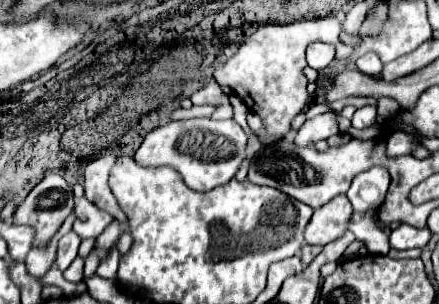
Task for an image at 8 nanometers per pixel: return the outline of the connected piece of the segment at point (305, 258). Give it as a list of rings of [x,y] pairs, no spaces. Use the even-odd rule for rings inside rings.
[[[304,245],[302,247],[302,251],[300,251],[300,259],[302,259],[302,263],[304,265],[310,265],[314,259],[316,259],[316,255],[322,251],[322,247],[314,247],[314,245]]]

